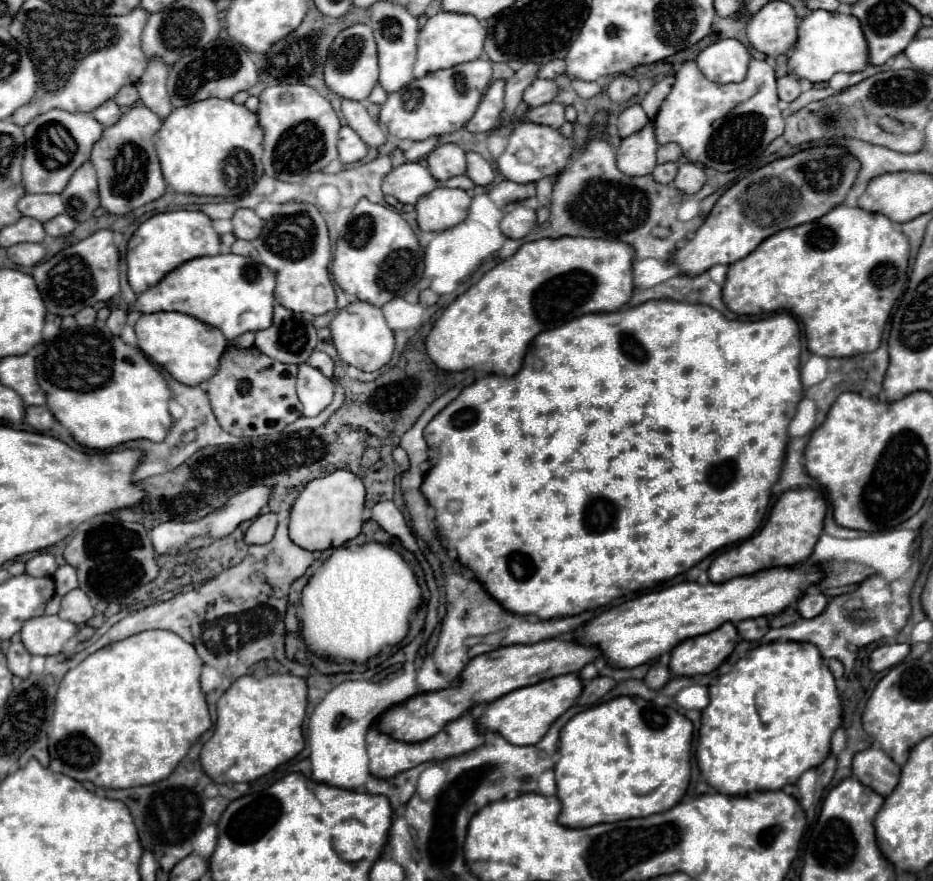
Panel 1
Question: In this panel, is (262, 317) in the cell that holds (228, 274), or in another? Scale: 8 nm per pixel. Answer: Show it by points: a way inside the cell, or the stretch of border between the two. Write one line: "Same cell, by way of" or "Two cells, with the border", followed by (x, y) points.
Same cell, by way of (264, 312)

